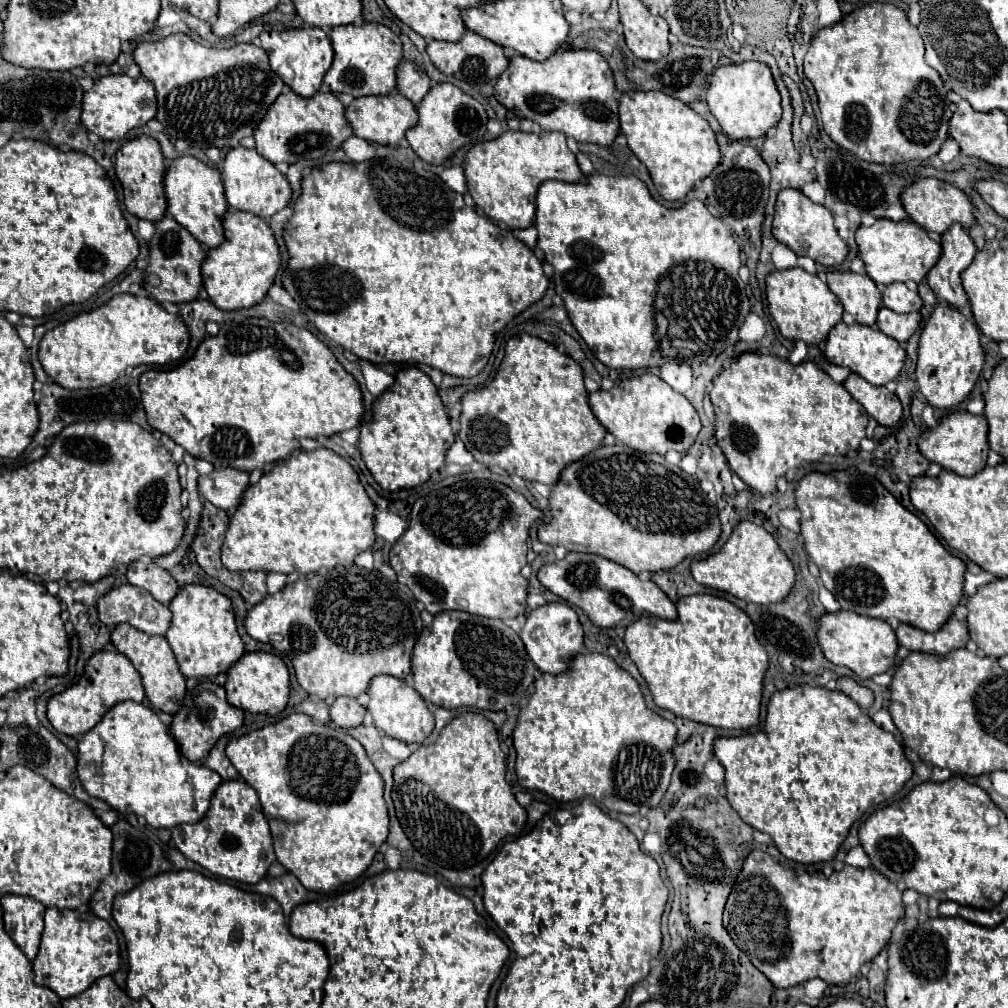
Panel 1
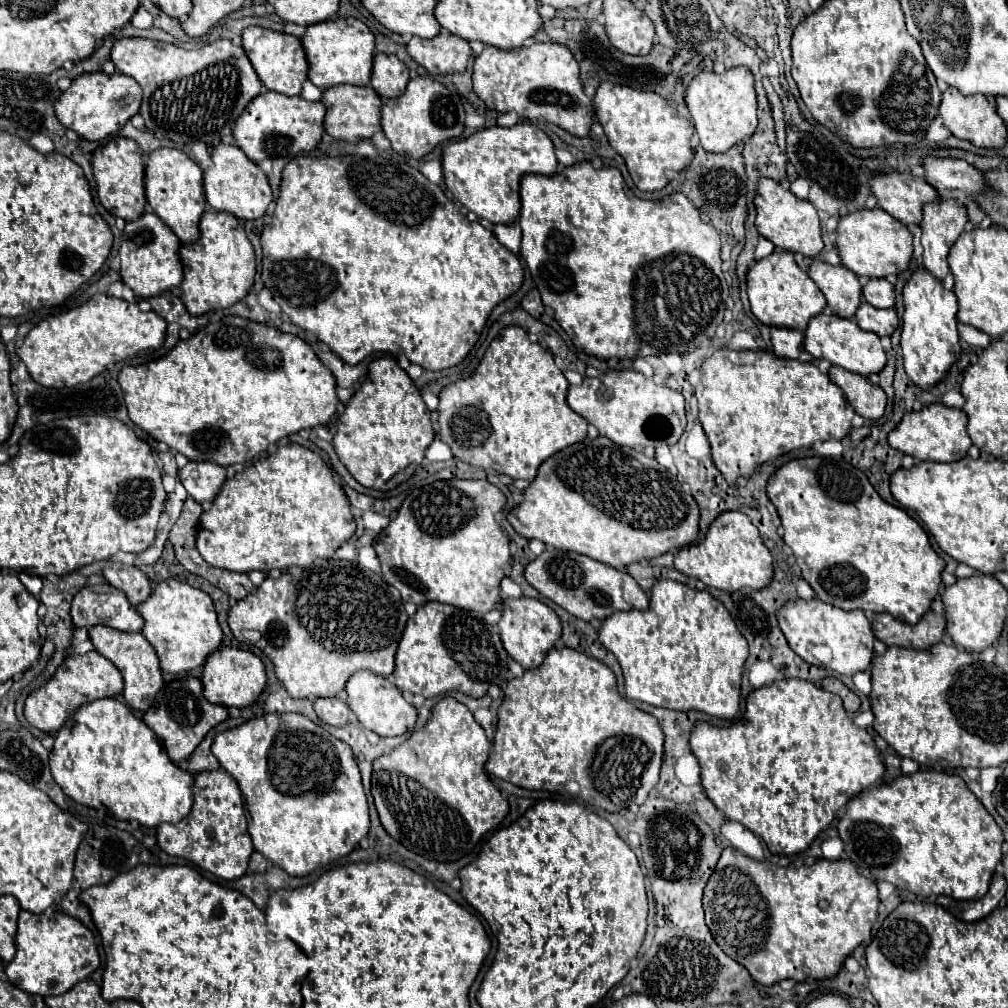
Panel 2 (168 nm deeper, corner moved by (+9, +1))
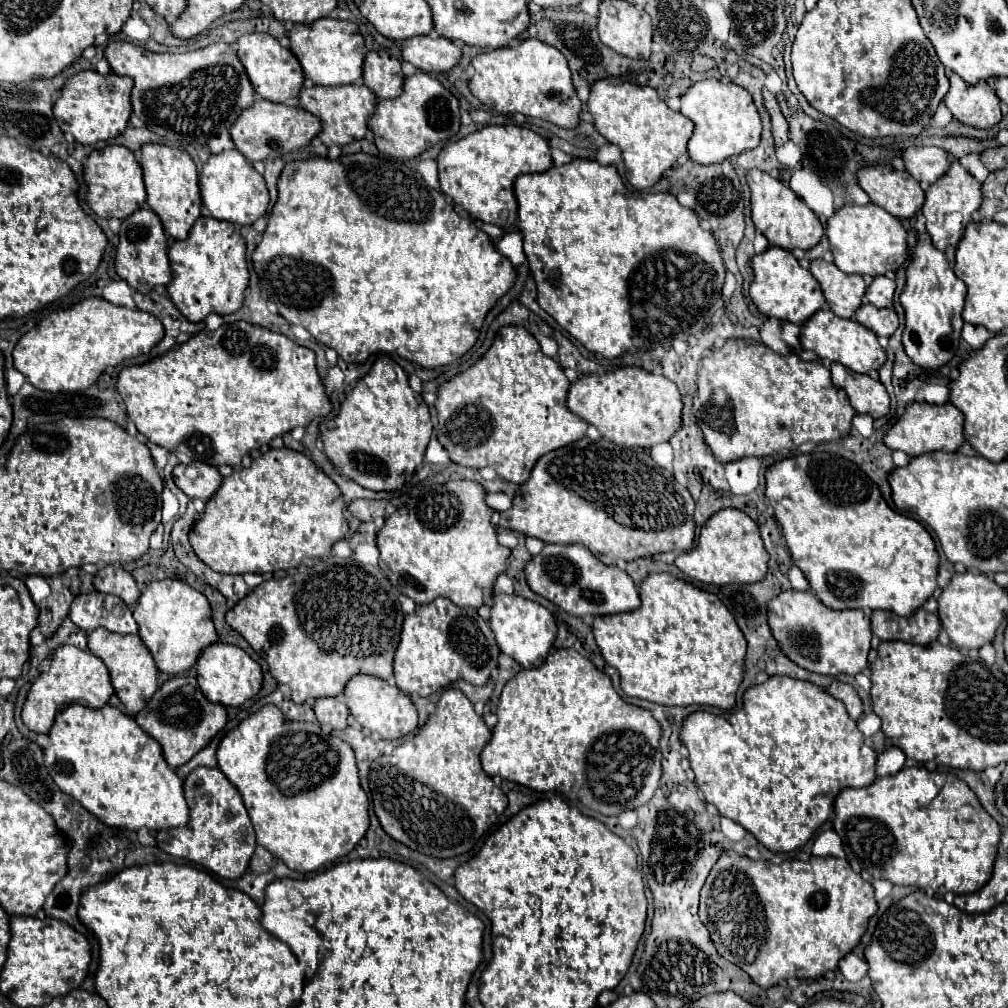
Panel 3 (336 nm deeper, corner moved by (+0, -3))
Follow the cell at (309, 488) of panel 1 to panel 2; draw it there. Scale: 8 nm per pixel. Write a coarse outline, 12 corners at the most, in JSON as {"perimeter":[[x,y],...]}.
{"perimeter":[[279,447],[203,511],[219,569],[307,567],[355,533],[325,461]]}

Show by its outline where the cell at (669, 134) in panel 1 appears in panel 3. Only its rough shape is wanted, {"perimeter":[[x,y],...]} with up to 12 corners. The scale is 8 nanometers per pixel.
{"perimeter":[[648,85],[590,89],[598,133],[626,179],[654,187],[688,153],[694,123]]}

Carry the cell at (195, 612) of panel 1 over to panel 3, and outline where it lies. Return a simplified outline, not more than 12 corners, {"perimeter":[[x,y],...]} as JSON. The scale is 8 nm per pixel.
{"perimeter":[[148,583],[134,607],[156,667],[178,675],[218,641],[208,599]]}

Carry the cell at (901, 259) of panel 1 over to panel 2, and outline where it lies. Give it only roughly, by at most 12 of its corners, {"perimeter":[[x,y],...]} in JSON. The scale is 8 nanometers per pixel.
{"perimeter":[[879,207],[839,217],[841,265],[871,279],[907,269],[913,235]]}

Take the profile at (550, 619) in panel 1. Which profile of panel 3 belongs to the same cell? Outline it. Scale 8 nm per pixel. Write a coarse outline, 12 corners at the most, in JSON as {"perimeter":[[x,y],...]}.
{"perimeter":[[494,595],[490,625],[522,669],[544,665],[558,633],[546,607]]}

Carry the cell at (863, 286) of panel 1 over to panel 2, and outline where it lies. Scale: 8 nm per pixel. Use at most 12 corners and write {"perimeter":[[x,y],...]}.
{"perimeter":[[813,261],[807,273],[827,311],[849,319],[861,305],[861,283],[843,265]]}

